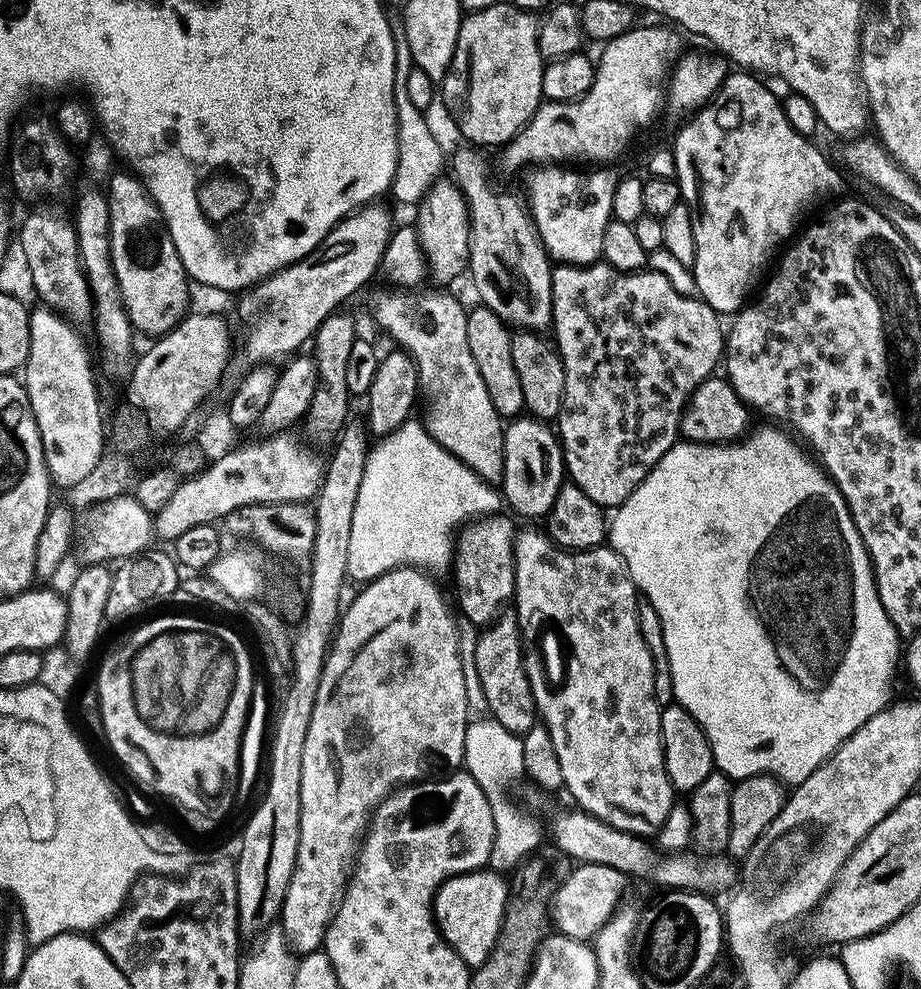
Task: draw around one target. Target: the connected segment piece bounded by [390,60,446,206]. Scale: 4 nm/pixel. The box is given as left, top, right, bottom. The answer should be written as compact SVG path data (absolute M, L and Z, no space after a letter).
M398 60L395 64L396 166L390 192L398 201L414 206L441 177L442 164L444 162L445 165L446 156L444 160L442 146L425 118L427 115L420 108L411 105L410 98L407 97L406 81L412 67L412 62L408 60Z

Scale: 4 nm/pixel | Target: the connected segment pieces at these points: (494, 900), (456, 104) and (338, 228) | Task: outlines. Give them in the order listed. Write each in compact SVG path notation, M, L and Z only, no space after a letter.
M493 870L464 872L461 876L452 876L436 892L434 915L440 925L445 940L464 960L469 969L475 970L492 952L500 927L504 921L504 912L510 899L510 884L505 877Z
M468 12L460 22L454 58L442 81L442 100L444 96L444 104L448 107L457 130L472 146L508 144L527 126L528 120L533 118L536 108L542 103L542 74L546 60L540 55L540 47L536 41L537 21L532 21L528 14L512 15L516 16L492 17L492 14Z
M380 202L366 204L341 224L335 224L316 251L247 289L239 300L240 316L248 323L244 356L252 363L249 365L272 362L275 356L287 357L300 350L295 348L307 345L322 321L337 311L343 300L350 299L375 274L376 267L384 264L384 251L393 231L392 216Z

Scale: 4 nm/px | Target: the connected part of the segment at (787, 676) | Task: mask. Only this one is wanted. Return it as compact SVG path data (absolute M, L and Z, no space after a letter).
M753 427L739 442L725 442L723 444L677 442L673 444L672 449L650 470L650 474L646 474L646 478L634 490L634 494L630 494L630 498L626 498L626 502L622 502L620 507L615 509L613 516L616 517L611 517L606 540L611 548L624 560L630 578L636 583L639 595L643 597L646 604L646 599L648 599L649 606L656 611L656 616L660 619L660 636L664 639L662 654L668 660L670 674L672 675L672 700L684 711L689 712L698 722L698 726L710 742L713 765L725 776L736 782L751 776L778 774L779 779L785 785L795 786L802 783L806 778L810 778L810 774L814 774L814 770L818 770L818 766L822 766L838 751L843 740L850 738L850 734L854 734L854 730L862 727L868 719L880 712L889 703L888 679L891 678L892 671L896 668L896 647L899 646L900 640L896 637L897 625L886 614L886 610L876 593L876 575L872 572L872 559L868 557L868 550L864 545L863 538L860 537L860 531L856 529L852 512L848 509L848 503L844 500L843 494L838 490L838 486L834 483L832 477L807 451L804 453L782 429L755 428Z

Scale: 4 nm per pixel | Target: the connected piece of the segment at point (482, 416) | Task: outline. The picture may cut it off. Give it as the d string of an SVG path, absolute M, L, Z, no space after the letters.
M382 290L376 293L372 298L372 316L375 322L384 330L387 330L389 336L397 343L403 351L412 357L416 364L418 394L420 397L420 407L422 406L422 416L420 422L423 424L427 434L441 445L446 451L462 461L471 471L476 473L483 481L491 486L498 486L503 483L504 478L504 422L503 419L494 410L494 404L490 401L490 394L486 391L486 384L482 379L482 374L478 371L478 366L474 363L474 356L470 352L469 342L466 339L466 322L468 321L467 309L450 294L444 290L432 290L428 294L424 292L414 292L412 290L396 290L390 292Z

